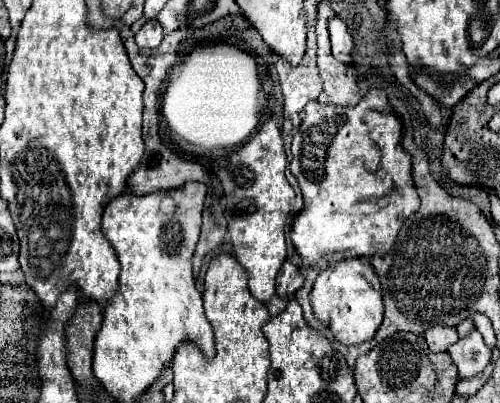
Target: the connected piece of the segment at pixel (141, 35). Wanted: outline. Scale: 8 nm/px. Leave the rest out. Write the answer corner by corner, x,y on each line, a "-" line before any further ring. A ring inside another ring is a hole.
156,21
146,23
146,25
134,35
136,45
138,45
138,47
148,47
148,49
158,47
158,45
162,43
162,37
164,37
162,27
160,27
160,23
156,23

